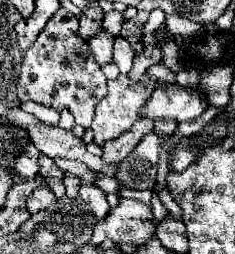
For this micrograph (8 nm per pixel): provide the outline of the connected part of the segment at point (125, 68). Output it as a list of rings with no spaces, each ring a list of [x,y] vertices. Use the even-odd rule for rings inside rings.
[[[121,35],[115,37],[115,51],[113,51],[113,61],[117,63],[119,71],[121,73],[129,73],[131,65],[133,65],[133,57],[135,57],[135,51],[131,47],[131,43],[127,39],[123,39]]]

